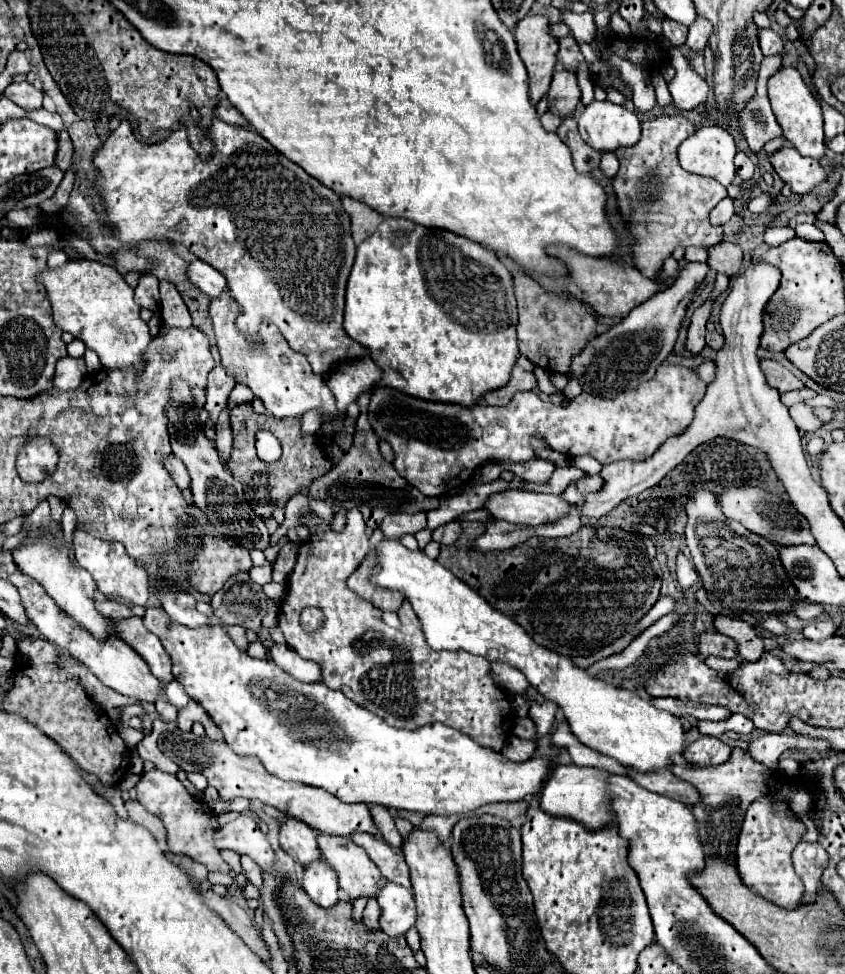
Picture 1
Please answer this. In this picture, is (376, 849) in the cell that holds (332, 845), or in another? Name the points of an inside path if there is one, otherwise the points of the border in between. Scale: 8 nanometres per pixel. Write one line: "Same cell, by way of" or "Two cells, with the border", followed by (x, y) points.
Two cells, with the border (350, 837), (357, 846), (365, 850), (367, 856), (371, 858), (375, 866), (381, 871), (382, 876)

